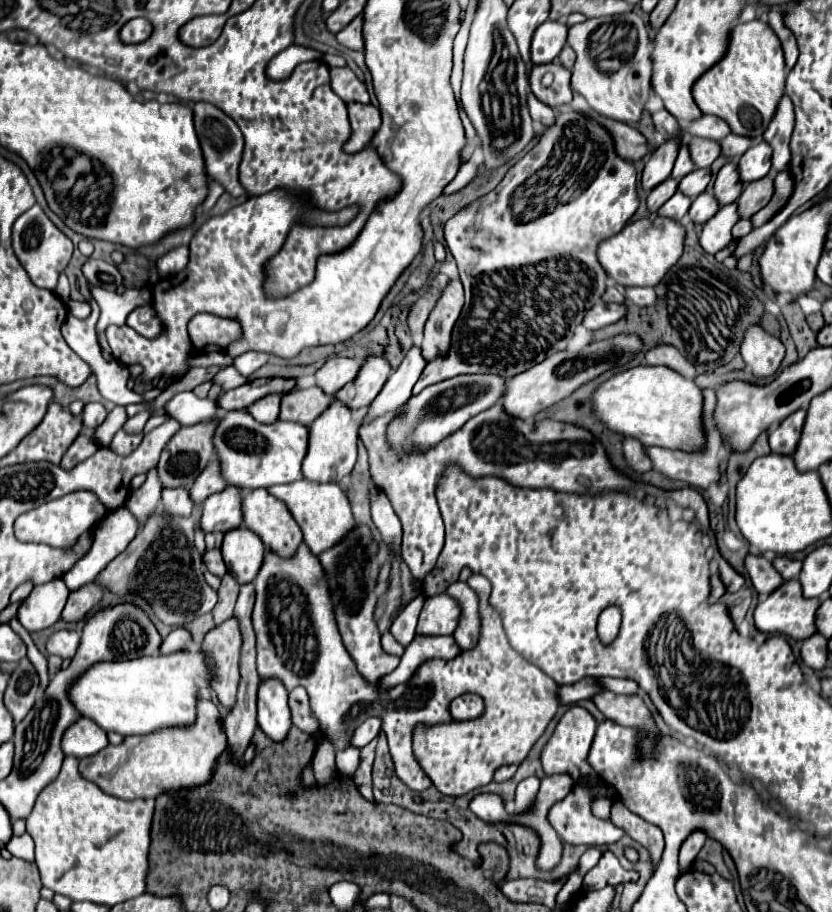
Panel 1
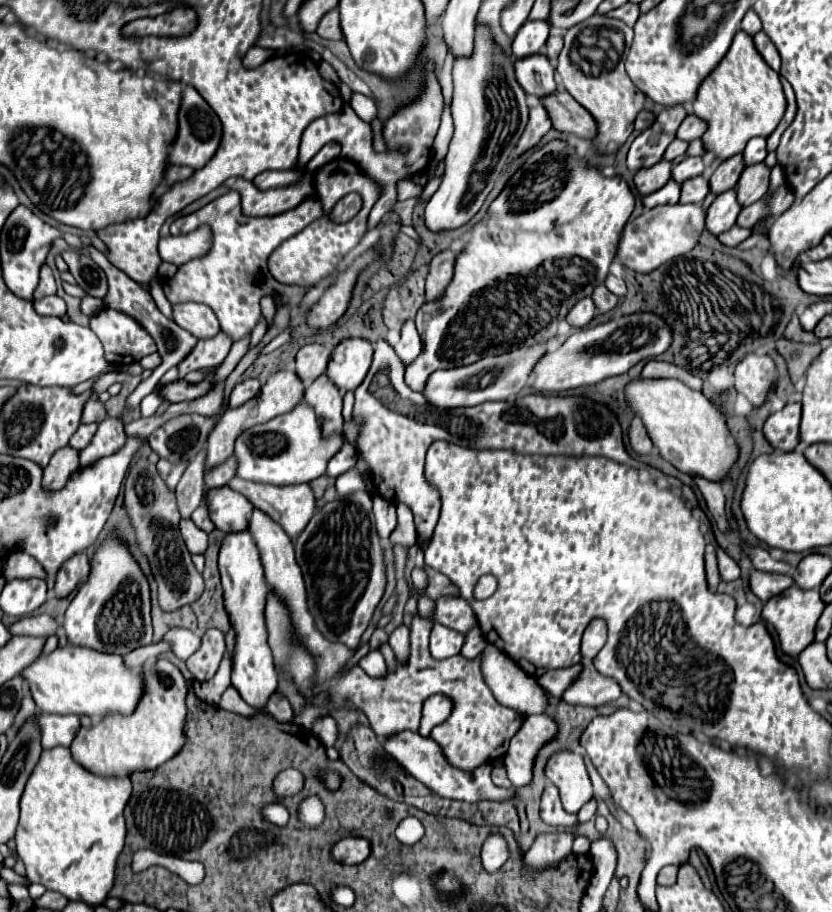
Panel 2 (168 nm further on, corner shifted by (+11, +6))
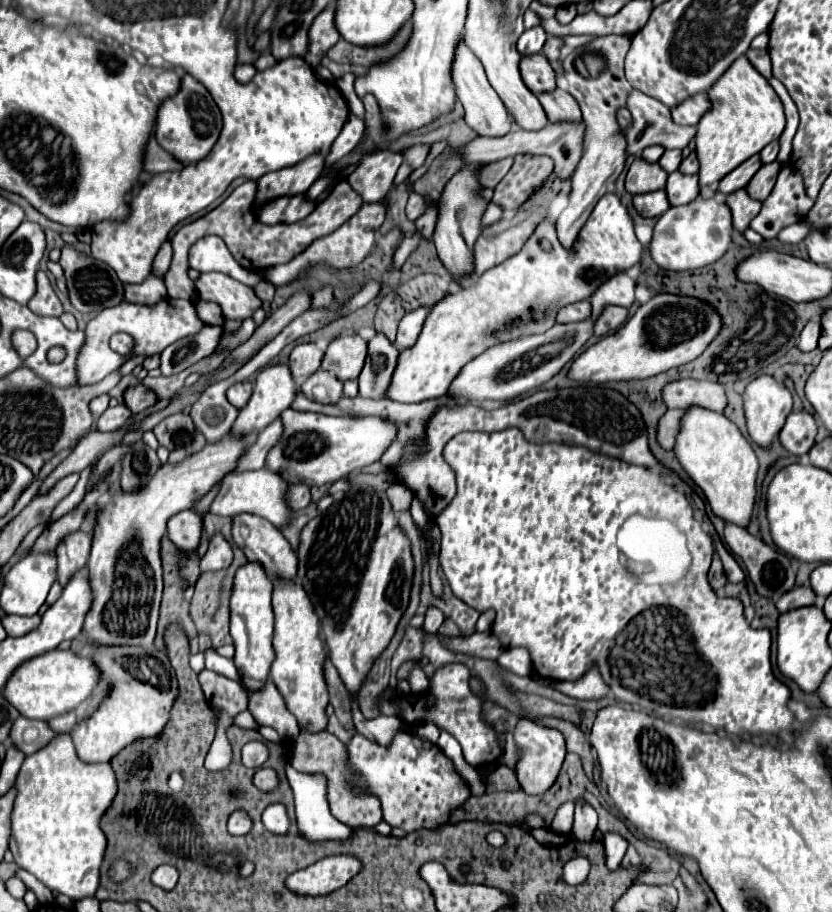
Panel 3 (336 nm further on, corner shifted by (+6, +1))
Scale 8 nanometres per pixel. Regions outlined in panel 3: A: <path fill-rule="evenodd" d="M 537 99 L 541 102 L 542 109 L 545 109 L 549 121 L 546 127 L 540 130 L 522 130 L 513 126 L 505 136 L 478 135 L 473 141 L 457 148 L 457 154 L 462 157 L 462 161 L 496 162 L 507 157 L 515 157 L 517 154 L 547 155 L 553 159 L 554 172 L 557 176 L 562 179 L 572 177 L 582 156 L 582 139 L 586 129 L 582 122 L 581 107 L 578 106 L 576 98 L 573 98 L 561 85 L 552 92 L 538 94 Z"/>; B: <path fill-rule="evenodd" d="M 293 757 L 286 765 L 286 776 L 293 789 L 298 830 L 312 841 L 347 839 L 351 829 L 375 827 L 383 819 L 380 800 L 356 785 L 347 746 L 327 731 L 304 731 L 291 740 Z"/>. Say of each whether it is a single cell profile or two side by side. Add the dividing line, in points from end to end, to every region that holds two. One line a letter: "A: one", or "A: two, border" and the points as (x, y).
A: two, border (549, 122), (565, 121), (581, 122)
B: two, border (288, 764), (301, 772), (319, 772), (326, 778), (326, 800), (329, 811), (350, 829)

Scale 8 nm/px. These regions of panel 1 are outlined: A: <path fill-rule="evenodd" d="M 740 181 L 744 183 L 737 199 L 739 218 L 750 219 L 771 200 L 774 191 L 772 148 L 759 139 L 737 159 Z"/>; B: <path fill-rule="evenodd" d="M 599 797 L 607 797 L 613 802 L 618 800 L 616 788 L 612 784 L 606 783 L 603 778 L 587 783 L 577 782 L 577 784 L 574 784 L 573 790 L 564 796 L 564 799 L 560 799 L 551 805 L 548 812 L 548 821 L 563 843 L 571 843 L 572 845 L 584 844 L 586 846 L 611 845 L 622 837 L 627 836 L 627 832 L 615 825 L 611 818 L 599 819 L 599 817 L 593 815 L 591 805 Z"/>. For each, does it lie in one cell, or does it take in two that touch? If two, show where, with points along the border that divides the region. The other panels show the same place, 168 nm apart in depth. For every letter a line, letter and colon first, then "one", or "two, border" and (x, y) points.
A: two, border (771, 172), (757, 179), (744, 184)
B: one

